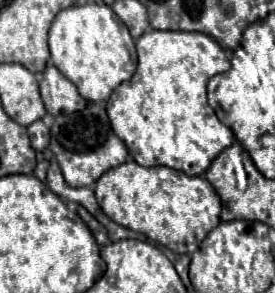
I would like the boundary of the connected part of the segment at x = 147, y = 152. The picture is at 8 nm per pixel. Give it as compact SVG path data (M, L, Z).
M148 31L136 41L138 67L130 81L124 81L114 89L108 99L106 111L112 131L126 143L134 161L142 167L166 165L186 175L204 175L218 153L234 143L232 131L220 123L214 109L206 101L206 83L210 77L230 69L230 61L222 47L204 33L188 31Z

